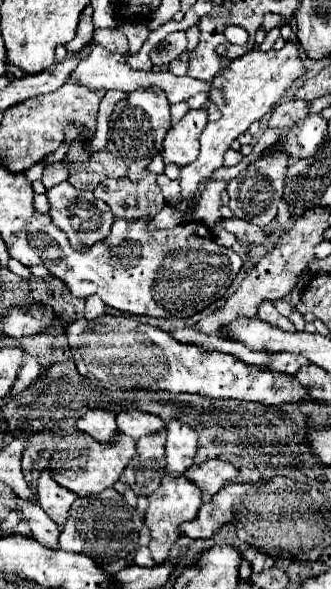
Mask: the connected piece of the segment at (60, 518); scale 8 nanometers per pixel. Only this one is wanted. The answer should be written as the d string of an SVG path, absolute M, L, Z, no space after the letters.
M42 470L40 480L38 480L38 504L40 508L44 508L44 512L48 512L48 516L58 524L64 526L68 520L68 510L72 506L72 502L76 500L74 492L58 486L48 470Z

